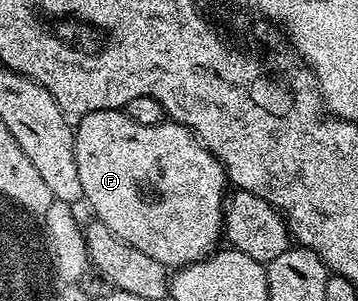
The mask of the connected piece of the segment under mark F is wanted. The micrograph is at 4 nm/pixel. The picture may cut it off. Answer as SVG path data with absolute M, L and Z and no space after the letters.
M100 110L84 114L76 123L73 147L75 148L75 164L79 168L79 184L83 184L85 193L84 201L89 202L90 208L93 209L92 217L103 223L119 240L131 244L131 248L139 248L139 252L147 252L147 256L151 256L151 260L159 260L159 264L163 264L167 268L190 266L193 262L199 262L201 259L209 257L218 249L217 241L222 241L225 225L227 175L220 160L207 147L202 146L193 131L172 120L148 126L147 124L135 124L135 120L131 120L129 115L121 110Z

